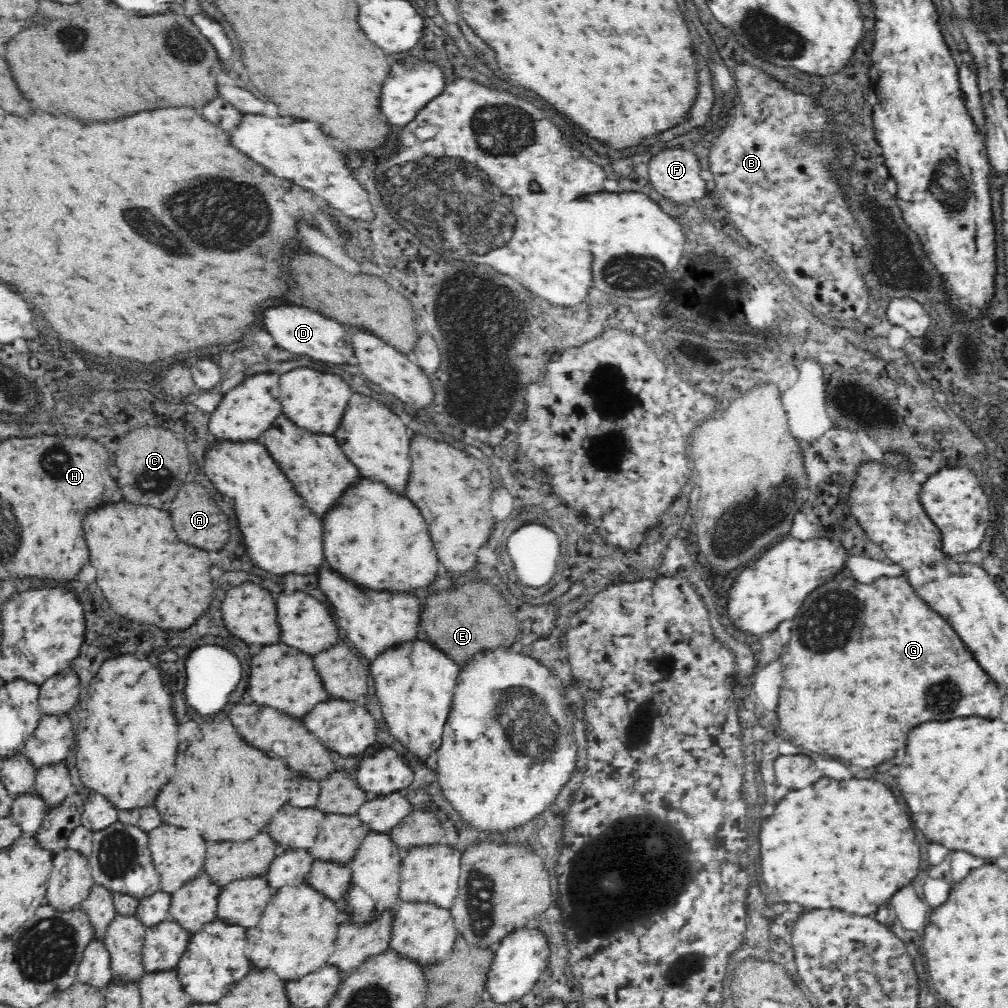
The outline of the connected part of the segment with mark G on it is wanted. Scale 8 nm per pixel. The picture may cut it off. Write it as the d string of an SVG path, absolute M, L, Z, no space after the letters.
M886 576L872 584L844 578L818 586L792 622L792 638L782 662L784 688L778 718L784 732L806 750L838 756L844 764L882 764L906 746L910 728L922 722L974 714L998 718L1004 704L1004 690L982 669L948 621L920 600L906 578Z

